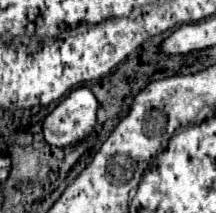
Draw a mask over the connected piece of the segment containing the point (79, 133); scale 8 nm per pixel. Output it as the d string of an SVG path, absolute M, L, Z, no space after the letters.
M88 87L74 89L44 119L45 141L56 147L66 147L84 139L96 125L96 111L98 101L92 91Z

